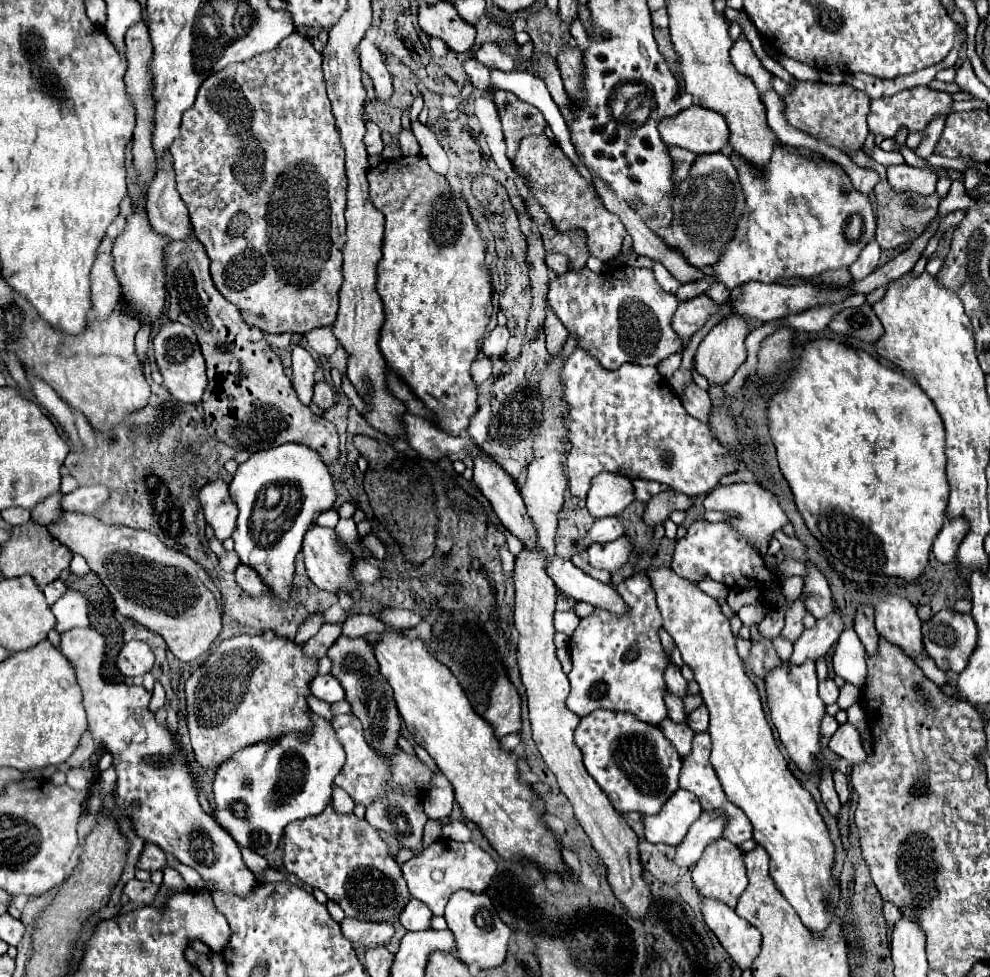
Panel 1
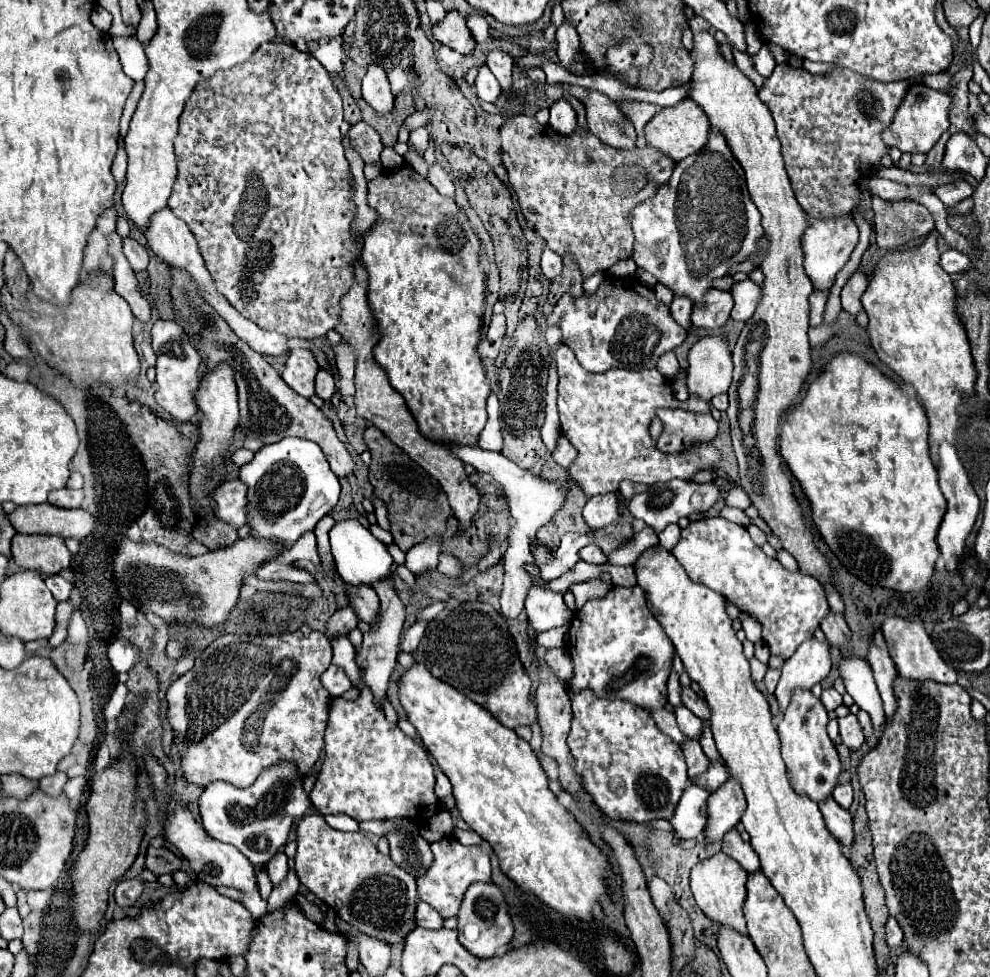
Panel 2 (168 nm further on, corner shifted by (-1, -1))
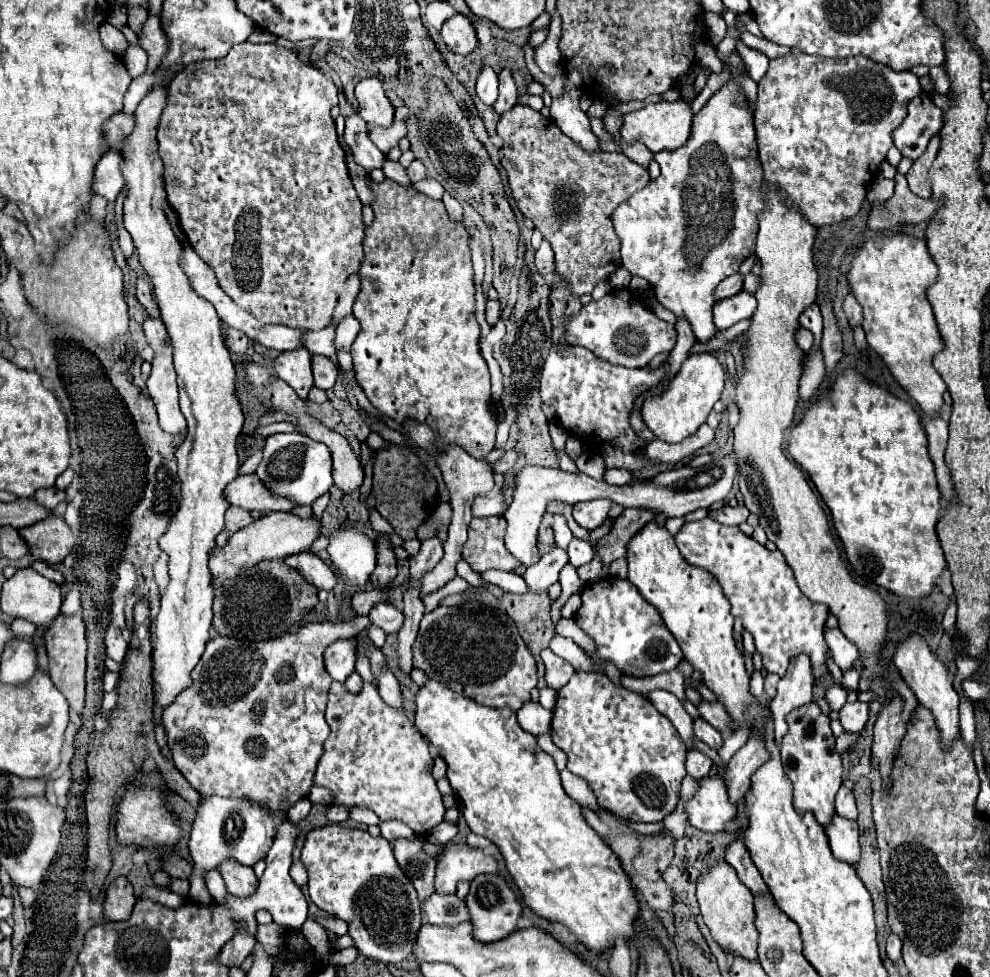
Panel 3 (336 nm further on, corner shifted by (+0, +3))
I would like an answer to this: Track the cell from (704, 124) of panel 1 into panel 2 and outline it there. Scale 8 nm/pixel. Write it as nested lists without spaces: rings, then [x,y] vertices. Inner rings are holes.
[[[687,97],[673,107],[659,109],[655,113],[655,117],[645,125],[645,139],[647,139],[647,145],[651,145],[657,151],[661,151],[663,155],[669,155],[671,159],[679,161],[679,159],[685,159],[687,155],[701,151],[701,147],[705,147],[709,129],[711,129],[711,123],[709,123],[705,111],[697,103],[693,103],[693,99]]]

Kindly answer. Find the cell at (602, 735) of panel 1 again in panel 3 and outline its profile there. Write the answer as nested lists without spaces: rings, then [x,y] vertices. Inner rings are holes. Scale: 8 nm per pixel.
[[[574,673],[558,691],[550,735],[554,745],[568,755],[568,771],[586,779],[602,809],[636,823],[658,823],[676,809],[682,779],[686,777],[686,745],[674,725],[646,697],[616,687],[606,675]]]

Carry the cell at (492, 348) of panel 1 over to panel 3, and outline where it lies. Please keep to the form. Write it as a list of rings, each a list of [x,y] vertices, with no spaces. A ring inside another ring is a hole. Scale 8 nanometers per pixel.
[[[488,299],[488,303],[486,303],[486,321],[488,321],[490,327],[494,327],[494,325],[498,323],[498,319],[500,319],[500,311],[502,311],[502,309],[500,309],[500,303]]]

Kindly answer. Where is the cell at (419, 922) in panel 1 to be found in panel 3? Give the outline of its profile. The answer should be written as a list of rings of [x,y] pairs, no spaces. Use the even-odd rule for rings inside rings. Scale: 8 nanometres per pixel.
[[[432,893],[424,903],[422,911],[428,923],[432,925],[458,925],[468,921],[468,909],[462,899],[456,895],[436,895]]]

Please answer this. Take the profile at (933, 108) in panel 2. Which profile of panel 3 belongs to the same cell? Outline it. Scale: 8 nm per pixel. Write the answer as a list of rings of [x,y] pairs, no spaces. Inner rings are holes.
[[[928,93],[914,97],[908,103],[908,115],[898,129],[894,129],[892,139],[904,157],[918,159],[930,141],[944,125],[944,113],[938,109]]]

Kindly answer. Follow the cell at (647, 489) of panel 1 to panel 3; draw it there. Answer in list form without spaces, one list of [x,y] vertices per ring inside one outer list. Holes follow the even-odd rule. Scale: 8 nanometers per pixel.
[[[606,469],[604,479],[610,485],[628,485],[628,483],[634,481],[632,473],[630,471],[624,471],[624,469]]]

